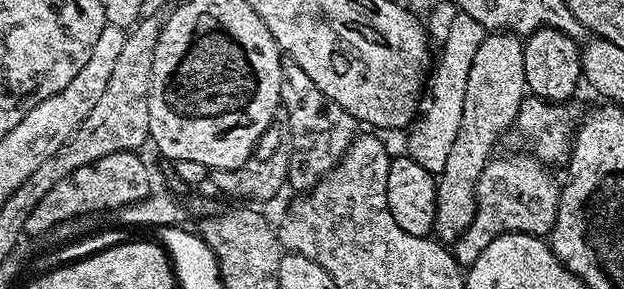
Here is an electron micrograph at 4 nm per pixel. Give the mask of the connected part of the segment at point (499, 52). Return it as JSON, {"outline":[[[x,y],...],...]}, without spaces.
{"outline":[[[490,32],[484,42],[480,42],[476,58],[472,58],[472,70],[468,70],[468,91],[464,93],[464,114],[460,114],[460,130],[456,130],[456,142],[452,142],[452,150],[448,154],[448,162],[444,162],[444,170],[436,176],[438,189],[433,235],[439,241],[453,242],[460,234],[464,234],[474,217],[474,195],[480,174],[484,174],[484,166],[495,155],[494,147],[497,146],[498,139],[509,128],[511,131],[515,127],[522,101],[528,95],[522,46],[523,41],[513,32]]]}

